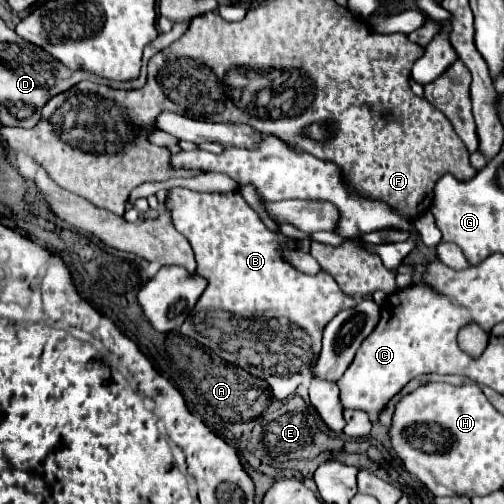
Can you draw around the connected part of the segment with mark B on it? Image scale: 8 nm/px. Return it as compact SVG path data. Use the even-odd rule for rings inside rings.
M172 188L168 192L168 208L172 212L172 222L178 232L182 232L196 254L200 276L208 280L208 288L196 302L190 318L182 324L180 332L198 340L200 344L218 352L220 358L238 364L240 368L264 378L278 400L288 398L306 378L312 376L314 362L320 354L322 330L342 308L352 308L356 300L346 296L336 288L334 278L328 272L318 272L316 276L302 274L288 260L282 258L280 248L296 248L296 240L284 236L282 232L272 232L262 226L258 228L258 214L246 204L238 190L234 192L192 192L186 188ZM288 322L306 330L306 334L288 334Z

